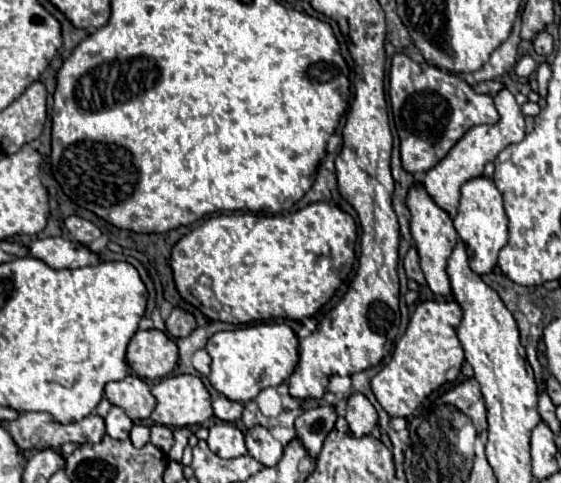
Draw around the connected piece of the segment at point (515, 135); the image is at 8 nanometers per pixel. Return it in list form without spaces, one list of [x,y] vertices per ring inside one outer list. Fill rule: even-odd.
[[[503,88],[497,92],[497,96],[493,98],[495,108],[499,112],[499,120],[495,124],[479,124],[473,126],[465,132],[465,136],[449,150],[449,154],[433,166],[433,170],[425,172],[425,188],[431,194],[431,198],[437,202],[437,206],[441,206],[443,210],[449,212],[451,218],[455,218],[457,208],[459,208],[459,200],[461,200],[461,186],[463,182],[481,176],[483,168],[487,162],[495,160],[495,156],[503,150],[503,146],[509,146],[511,142],[519,142],[525,136],[525,118],[521,114],[519,104],[515,102],[513,94]]]

